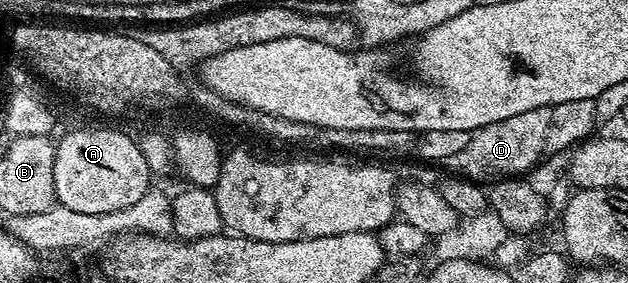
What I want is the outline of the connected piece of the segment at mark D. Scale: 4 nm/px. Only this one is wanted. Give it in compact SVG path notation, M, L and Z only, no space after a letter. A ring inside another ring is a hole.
M541 107L540 109L528 109L528 113L516 113L516 117L508 117L504 121L496 121L496 125L484 125L478 131L473 132L470 142L464 149L460 150L460 153L455 153L448 157L444 162L444 167L453 173L455 176L461 177L467 181L481 181L480 179L490 179L489 181L497 181L503 177L522 177L527 173L525 171L533 172L539 164L543 162L544 156L547 154L545 149L545 142L548 141L548 129L550 128L550 113L551 108Z

